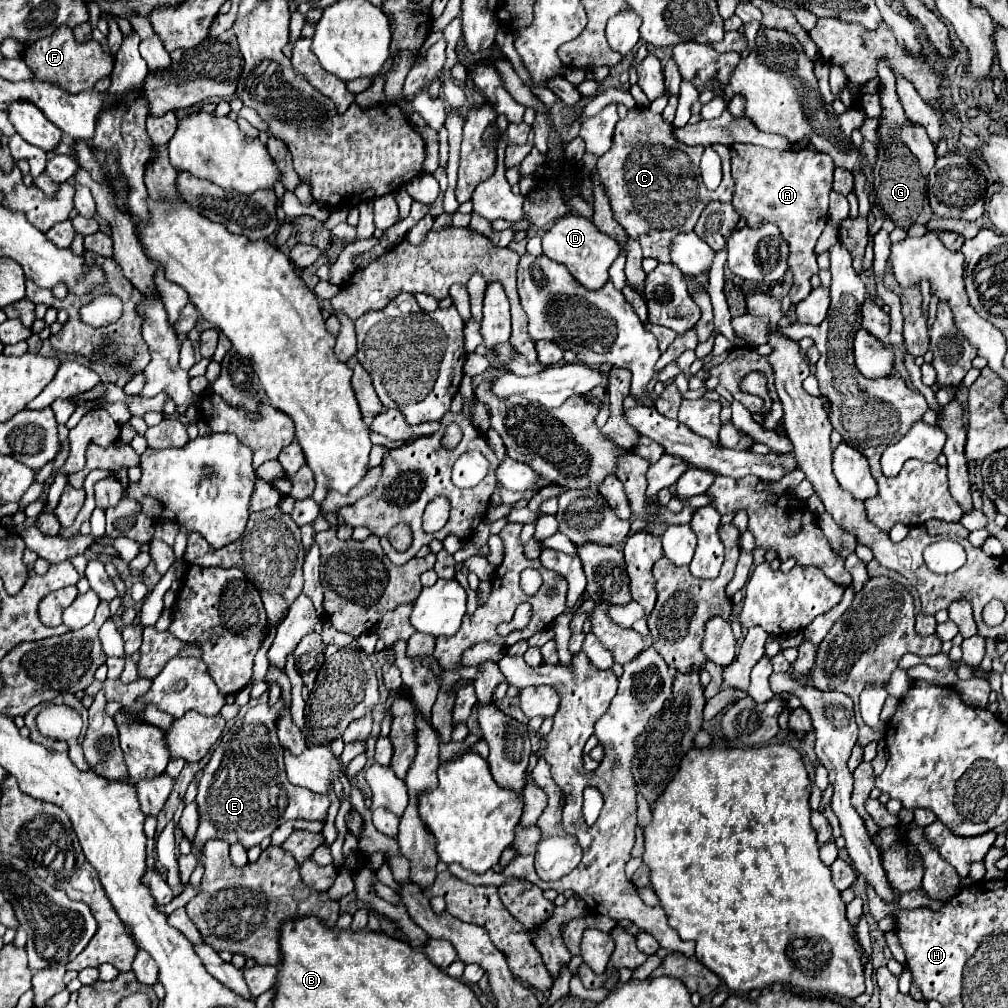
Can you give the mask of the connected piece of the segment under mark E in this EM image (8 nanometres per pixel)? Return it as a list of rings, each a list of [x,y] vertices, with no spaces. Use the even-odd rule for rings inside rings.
[[[282,701],[276,705],[256,705],[230,727],[220,739],[208,765],[202,771],[198,785],[200,827],[196,845],[202,849],[208,839],[226,839],[228,843],[242,843],[246,849],[260,845],[276,827],[290,819],[326,821],[328,797],[296,787],[288,781],[284,771],[284,749],[276,737],[274,719],[282,711]]]

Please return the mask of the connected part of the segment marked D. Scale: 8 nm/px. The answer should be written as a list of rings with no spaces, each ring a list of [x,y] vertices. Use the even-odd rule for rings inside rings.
[[[566,215],[560,217],[550,231],[546,231],[542,235],[542,247],[544,247],[544,255],[556,263],[566,265],[566,269],[572,273],[572,277],[584,285],[586,289],[600,289],[604,287],[604,283],[608,281],[608,269],[612,265],[612,261],[618,257],[620,247],[618,243],[608,237],[606,233],[598,231],[596,225],[580,215]]]

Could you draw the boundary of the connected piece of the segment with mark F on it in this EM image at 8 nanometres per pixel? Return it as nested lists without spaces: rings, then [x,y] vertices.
[[[58,27],[58,31],[54,31],[50,37],[42,37],[34,43],[30,43],[22,55],[22,59],[26,61],[28,69],[32,71],[32,75],[36,79],[54,79],[62,89],[76,93],[76,91],[84,91],[84,89],[92,89],[94,83],[106,75],[110,75],[114,59],[104,53],[102,45],[94,39],[90,39],[88,43],[78,43],[74,39],[74,33],[70,27]]]

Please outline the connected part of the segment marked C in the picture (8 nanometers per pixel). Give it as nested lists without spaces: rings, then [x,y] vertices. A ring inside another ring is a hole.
[[[646,107],[628,109],[628,115],[616,123],[612,147],[598,159],[597,174],[612,203],[614,219],[624,231],[638,239],[644,257],[654,257],[668,263],[668,245],[674,235],[692,231],[700,211],[710,201],[730,201],[734,193],[734,179],[730,175],[730,147],[714,143],[712,149],[722,159],[722,183],[716,191],[708,191],[700,175],[700,155],[704,145],[686,145],[676,141],[674,125],[666,123],[662,115]],[[650,147],[662,147],[662,157]]]

